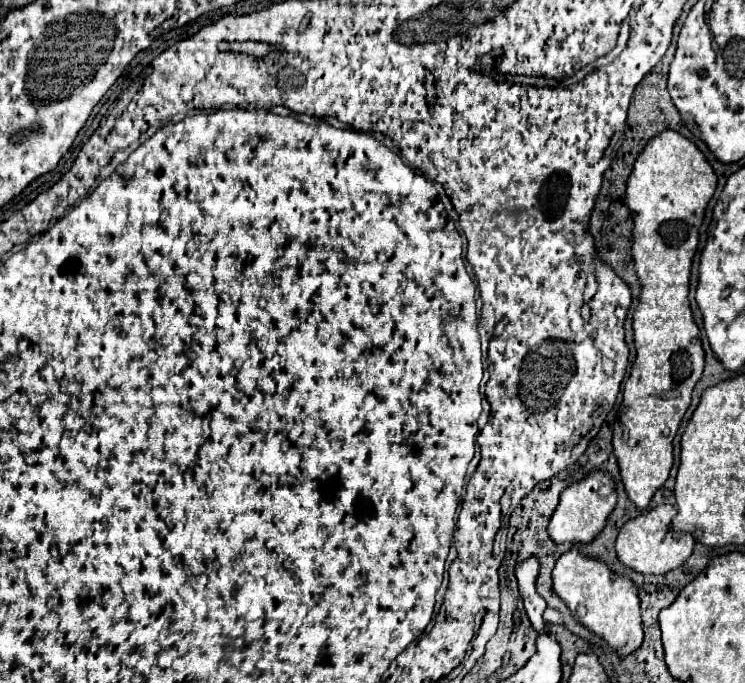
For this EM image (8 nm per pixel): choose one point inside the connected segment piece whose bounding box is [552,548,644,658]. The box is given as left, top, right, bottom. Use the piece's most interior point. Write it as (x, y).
(607, 604)

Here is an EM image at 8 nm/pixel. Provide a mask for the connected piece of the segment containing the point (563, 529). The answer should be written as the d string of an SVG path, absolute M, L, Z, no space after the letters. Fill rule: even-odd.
M594 470L590 476L580 480L578 484L572 484L566 488L560 496L558 508L554 510L550 518L550 538L556 544L588 544L592 542L602 528L606 526L606 518L616 506L616 484L610 478L610 474Z

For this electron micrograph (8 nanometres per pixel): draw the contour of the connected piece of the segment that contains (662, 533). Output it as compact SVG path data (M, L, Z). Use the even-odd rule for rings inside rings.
M662 504L656 506L632 520L628 520L616 538L616 554L618 560L626 566L632 568L640 574L666 574L670 570L676 570L686 562L686 558L692 554L694 548L694 538L692 536L680 536L674 538L672 532L672 518L676 516L676 508Z

